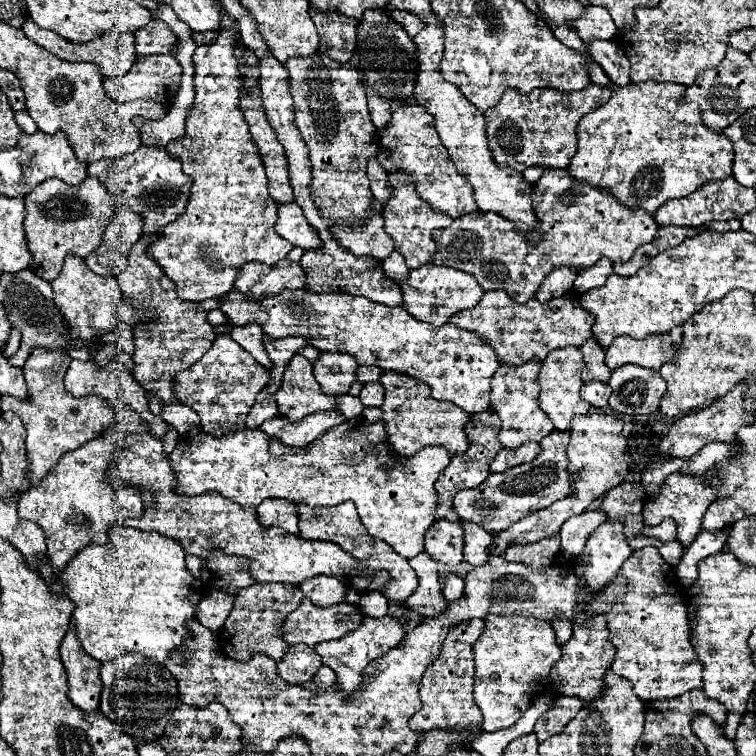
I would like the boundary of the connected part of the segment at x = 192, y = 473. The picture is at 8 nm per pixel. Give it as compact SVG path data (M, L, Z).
M363 418L345 420L343 424L331 428L317 440L313 440L307 454L301 456L281 456L275 458L269 454L269 436L261 430L241 430L231 432L225 436L211 436L205 432L199 432L195 436L179 440L177 448L169 454L169 464L177 476L177 492L181 496L193 498L205 492L221 492L227 500L237 502L241 506L259 506L265 498L287 498L291 502L303 502L309 506L335 506L343 500L351 500L357 506L357 512L361 516L363 526L367 532L393 546L393 550L405 558L413 558L419 552L423 552L423 536L427 528L435 522L435 508L437 508L437 492L435 492L435 480L441 474L441 470L449 464L449 452L441 446L427 446L421 452L417 452L411 458L401 458L401 466L393 468L389 472L383 470L383 464L391 456L389 444L385 448L375 448L383 440L387 440L387 432L383 428L383 422L367 424Z

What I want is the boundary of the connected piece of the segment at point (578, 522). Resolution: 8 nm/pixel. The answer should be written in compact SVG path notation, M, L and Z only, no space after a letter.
M599 508L587 510L587 512L567 520L563 524L563 528L559 530L561 554L569 560L577 560L581 556L581 550L587 544L587 538L591 536L591 532L603 522L605 522L605 512Z

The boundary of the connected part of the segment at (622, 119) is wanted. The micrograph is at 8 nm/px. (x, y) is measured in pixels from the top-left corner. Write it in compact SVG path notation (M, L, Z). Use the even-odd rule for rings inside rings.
M649 80L649 82L631 82L631 84L627 84L627 86L623 86L623 88L619 88L619 86L615 86L613 88L613 96L609 98L609 102L605 102L603 106L599 106L597 110L593 110L593 112L589 112L587 116L583 116L583 120L579 122L579 126L577 126L577 138L579 138L579 142L577 142L577 154L571 158L571 162L569 162L569 174L571 174L571 178L575 178L575 180L579 180L579 182L587 182L587 184L591 184L593 188L599 188L599 190L607 190L615 200L619 200L625 208L629 208L629 210L645 210L645 212L649 212L651 216L655 216L655 212L657 212L657 208L661 206L661 204L665 204L667 200L671 200L671 198L683 198L683 196L687 196L687 194L691 194L691 192L695 192L699 186L703 186L705 182L711 182L711 180L723 180L723 178L727 178L727 176L731 176L731 164L733 164L733 146L731 146L731 142L723 136L723 134L719 134L719 132L713 132L713 130L709 130L703 122L701 122L701 112L699 112L699 106L695 104L695 102L685 102L685 104L681 104L681 100L683 100L683 94L685 94L685 86L681 86L681 84L675 84L675 82L653 82L653 80Z

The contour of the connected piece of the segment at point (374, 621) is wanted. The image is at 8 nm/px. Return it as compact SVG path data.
M365 616L357 630L345 634L343 638L321 642L319 646L315 646L315 652L323 658L323 664L329 666L337 674L337 690L345 696L351 696L351 692L359 690L359 684L363 680L363 670L367 668L367 664L371 660L375 660L377 656L383 656L389 650L403 644L405 636L407 636L405 626L397 618L393 618L393 616L383 616L383 618Z

